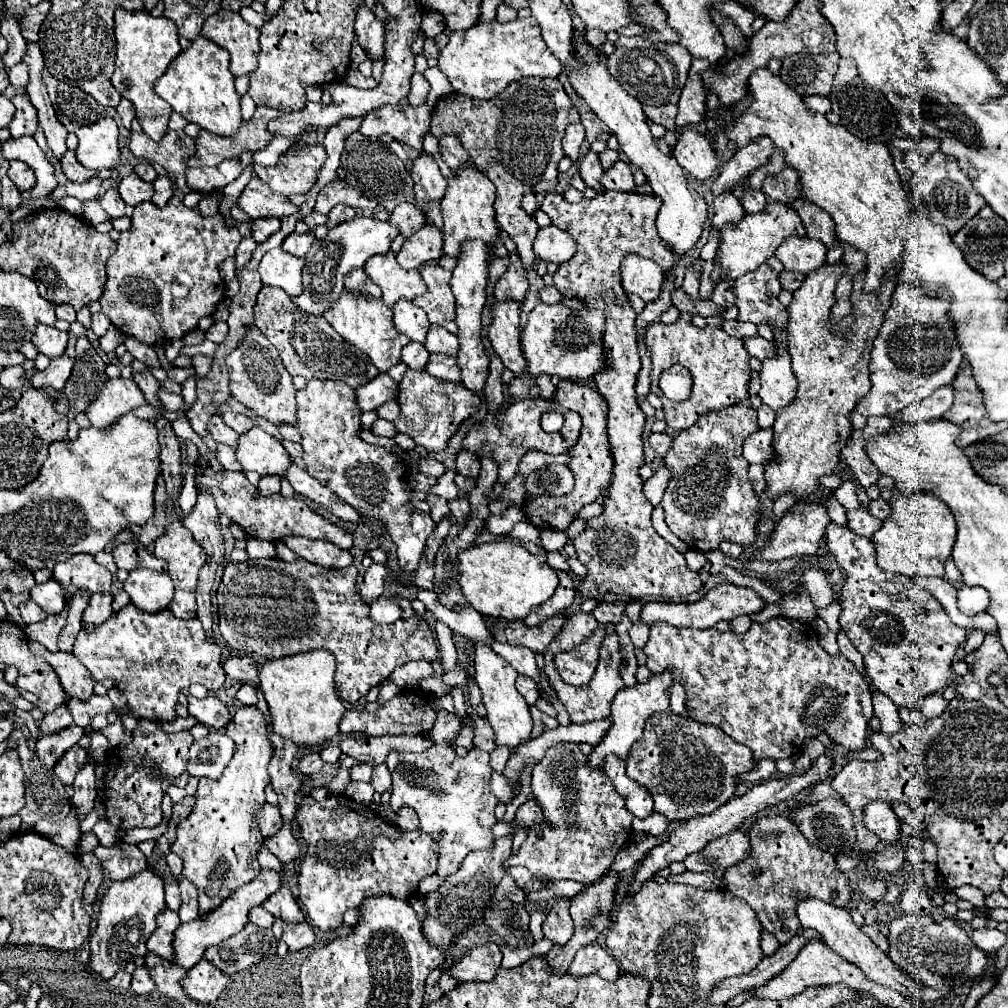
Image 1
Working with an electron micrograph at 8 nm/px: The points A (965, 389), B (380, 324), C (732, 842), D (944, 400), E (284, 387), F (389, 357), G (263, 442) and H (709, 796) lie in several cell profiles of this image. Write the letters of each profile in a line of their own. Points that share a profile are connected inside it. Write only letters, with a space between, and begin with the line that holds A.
A
B F
C
D
E
G
H

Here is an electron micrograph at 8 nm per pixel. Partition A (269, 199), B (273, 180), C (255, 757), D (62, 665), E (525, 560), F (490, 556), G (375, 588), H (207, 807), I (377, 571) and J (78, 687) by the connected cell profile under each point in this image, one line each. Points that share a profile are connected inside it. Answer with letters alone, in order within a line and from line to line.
A
B
C H
D J
E F
G I

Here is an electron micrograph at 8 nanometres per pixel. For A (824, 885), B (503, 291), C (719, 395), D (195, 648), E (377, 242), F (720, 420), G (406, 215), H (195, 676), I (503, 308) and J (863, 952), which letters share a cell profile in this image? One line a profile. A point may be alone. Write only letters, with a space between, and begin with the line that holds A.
A
B
C
D H
E
F
G
I
J

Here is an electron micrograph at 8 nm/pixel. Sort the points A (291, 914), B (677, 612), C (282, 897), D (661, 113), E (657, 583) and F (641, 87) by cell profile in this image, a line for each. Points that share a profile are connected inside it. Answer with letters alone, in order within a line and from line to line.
A C
B
D
E
F

